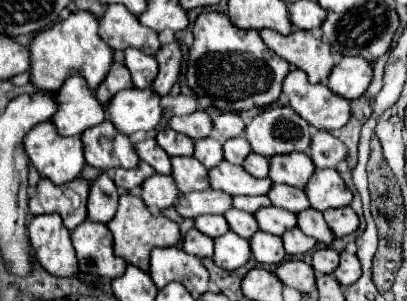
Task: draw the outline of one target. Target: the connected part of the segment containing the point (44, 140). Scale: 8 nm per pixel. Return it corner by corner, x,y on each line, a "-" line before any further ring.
41,122
25,136
25,154
35,170
57,186
75,180
85,166
81,140
57,136
53,122

